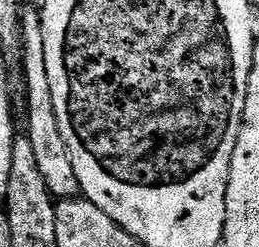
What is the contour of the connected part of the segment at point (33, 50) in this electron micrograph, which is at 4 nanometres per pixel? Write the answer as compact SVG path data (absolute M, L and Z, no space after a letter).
M41 29L26 30L24 34L24 51L26 50L26 82L30 85L30 131L28 137L32 144L32 152L36 155L36 164L40 167L40 176L44 176L44 184L48 184L51 195L55 199L76 198L80 194L80 180L76 176L76 168L72 168L72 156L68 152L68 144L64 144L64 136L60 132L60 124L56 120L56 108L52 104L52 88L48 84L48 68L44 64L44 44Z

